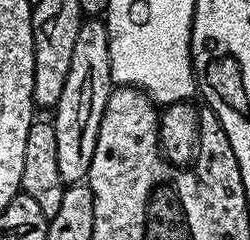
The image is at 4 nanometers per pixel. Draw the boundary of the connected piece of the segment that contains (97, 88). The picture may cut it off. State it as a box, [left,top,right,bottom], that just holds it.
[52,18,111,186]

